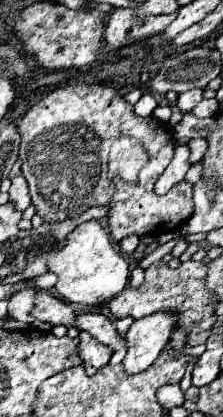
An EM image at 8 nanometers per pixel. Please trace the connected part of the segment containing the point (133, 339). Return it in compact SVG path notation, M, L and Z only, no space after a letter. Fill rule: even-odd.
M164 310L134 320L130 330L126 332L128 354L124 358L124 368L128 374L144 372L154 364L154 360L166 348L178 318L178 312Z

